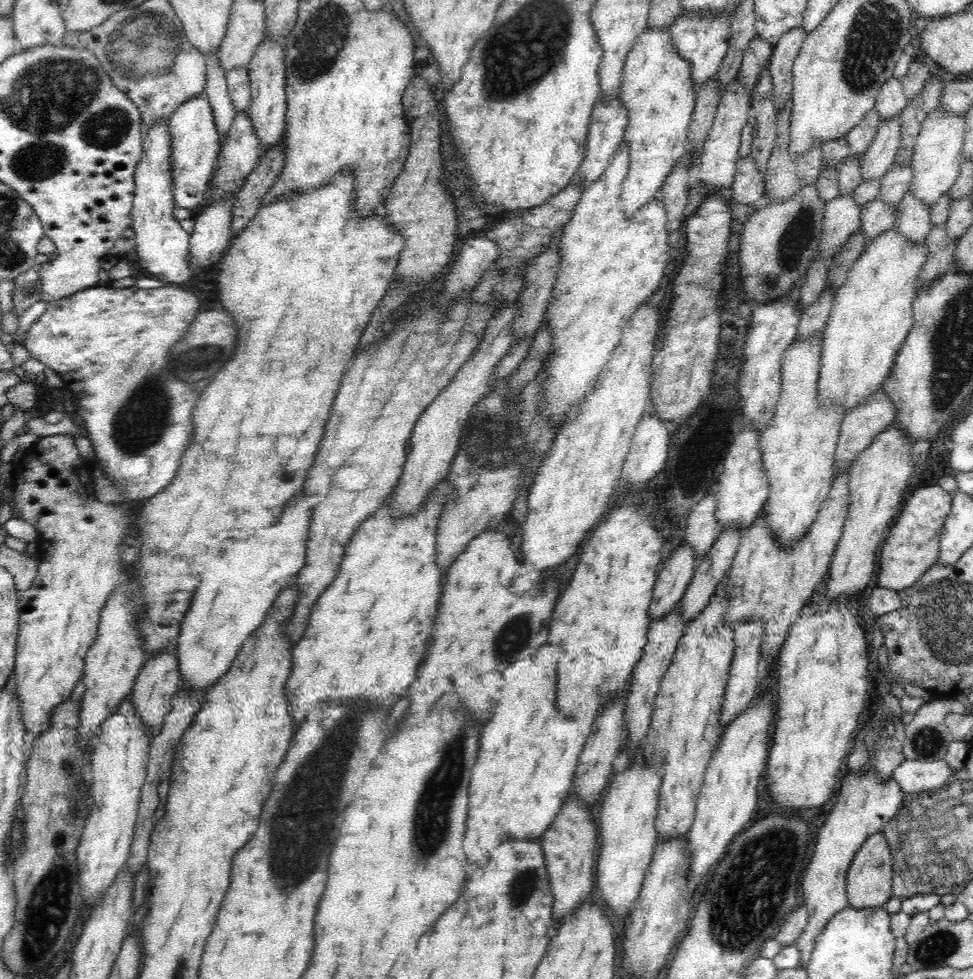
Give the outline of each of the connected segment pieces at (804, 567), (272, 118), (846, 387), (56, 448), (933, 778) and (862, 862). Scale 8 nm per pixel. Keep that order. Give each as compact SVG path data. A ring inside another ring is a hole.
M850 470L835 478L828 498L811 524L808 538L800 542L800 550L796 550L792 558L784 558L784 554L776 554L776 550L772 550L772 542L768 542L768 534L764 534L764 522L760 522L760 511L757 512L754 525L742 534L725 578L725 613L719 628L736 630L740 625L759 622L763 628L761 658L766 666L776 662L791 626L801 617L800 613L807 602L826 587L829 566L848 514L849 476Z
M269 38L261 40L261 44L255 48L248 66L248 76L251 84L251 105L248 108L249 122L256 132L257 144L259 144L259 156L264 157L272 148L279 144L280 137L285 130L285 74L284 74L284 42L273 42Z
M895 227L870 239L863 253L850 267L840 290L836 290L831 313L821 337L821 367L817 382L817 406L839 406L844 414L867 404L883 382L891 375L896 353L913 325L913 302L918 292L915 285L926 262L926 241L912 243Z
M55 435L39 439L14 463L12 497L17 506L15 510L40 534L35 541L40 560L37 575L27 591L17 591L20 618L14 685L21 701L24 732L36 738L50 730L54 710L70 698L72 690L82 680L85 658L99 631L100 613L124 570L120 550L125 546L124 538L131 536L132 518L135 517L135 512L124 505L104 503L95 497L92 468L89 463L84 466L84 462L74 437Z
M944 759L928 762L927 760L906 760L893 770L893 778L900 785L904 794L921 793L947 785L953 771Z
M876 832L866 839L866 842L856 851L848 868L847 891L848 902L854 907L885 906L888 899L893 896L893 864L892 852L884 832Z

